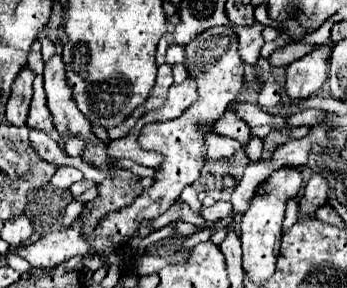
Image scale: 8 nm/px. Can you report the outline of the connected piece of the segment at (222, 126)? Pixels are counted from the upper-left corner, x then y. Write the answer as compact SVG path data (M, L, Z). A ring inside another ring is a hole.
M233 104L227 106L227 110L225 110L223 116L219 118L219 122L215 124L215 132L217 132L217 134L223 134L223 136L235 138L235 140L243 146L243 150L245 150L245 146L247 146L249 140L251 140L251 128L235 114Z

